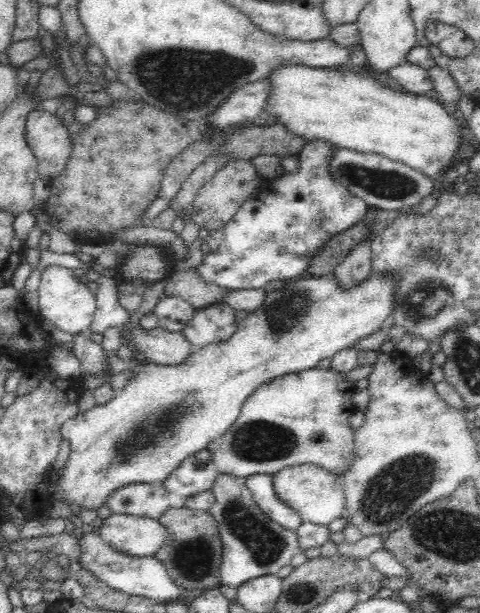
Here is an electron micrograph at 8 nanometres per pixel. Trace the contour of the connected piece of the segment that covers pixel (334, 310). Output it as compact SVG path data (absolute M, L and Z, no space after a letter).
M372 272L368 275L368 278L364 278L362 282L354 284L354 287L350 289L344 289L339 283L337 276L332 277L326 276L312 276L303 275L303 278L296 277L296 280L286 280L284 288L280 290L274 290L274 292L268 292L264 298L264 303L260 308L254 310L254 312L249 312L247 316L238 322L238 328L236 332L228 340L221 342L220 344L209 344L204 348L194 351L186 358L182 360L180 364L174 364L174 366L166 366L165 364L156 364L150 361L140 361L136 362L134 360L122 360L117 357L116 351L120 345L120 331L118 327L112 327L107 331L103 332L103 341L101 343L102 351L106 353L106 365L110 367L110 371L113 373L128 372L130 379L128 380L126 386L115 392L114 396L106 403L101 405L94 405L90 410L82 413L78 413L74 418L70 418L61 426L61 439L68 441L70 443L70 454L69 459L66 464L61 469L60 476L58 480L52 481L52 486L50 487L50 506L56 501L62 501L68 504L76 504L80 510L98 510L105 505L106 499L119 488L126 486L127 484L136 483L163 483L168 475L180 466L180 463L188 456L197 453L203 448L207 448L210 442L218 440L223 433L234 424L234 421L238 418L240 414L240 408L244 404L244 400L256 390L260 388L263 384L266 384L269 380L282 376L291 372L298 372L306 370L309 368L318 367L318 363L324 358L331 358L338 351L353 347L361 338L366 338L371 334L374 334L378 330L382 330L387 322L390 321L390 316L394 308L396 308L396 288L397 278L393 274L381 274L381 272Z

